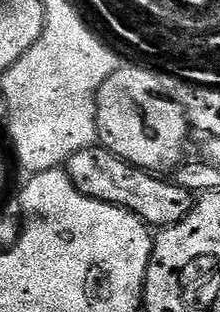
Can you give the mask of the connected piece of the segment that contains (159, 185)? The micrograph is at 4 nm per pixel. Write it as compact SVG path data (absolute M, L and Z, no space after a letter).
M102 147L77 151L66 161L65 168L73 187L77 187L81 195L128 209L130 213L137 214L144 225L156 230L176 225L195 206L196 198L188 189L175 184L174 180L167 178L166 181L166 176L131 165Z

